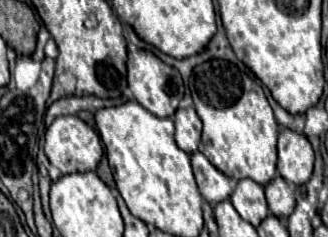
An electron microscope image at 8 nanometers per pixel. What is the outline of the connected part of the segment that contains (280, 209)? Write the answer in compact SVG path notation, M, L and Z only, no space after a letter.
M275 176L269 184L265 184L265 196L269 204L269 212L277 218L287 218L295 210L293 186L285 182L281 176Z

